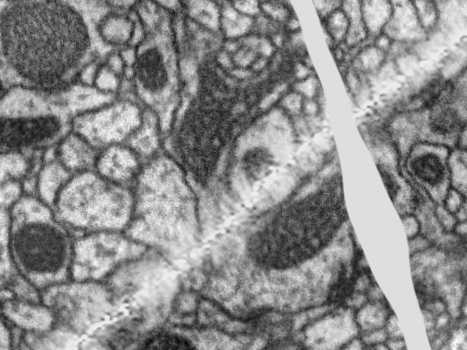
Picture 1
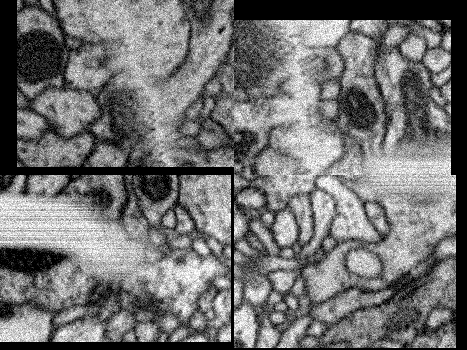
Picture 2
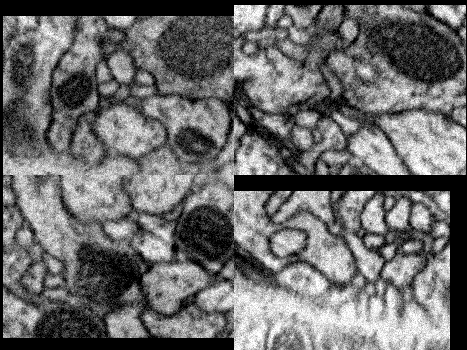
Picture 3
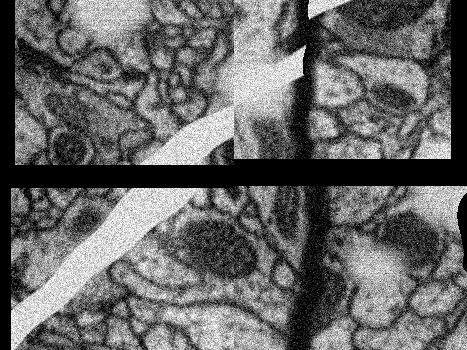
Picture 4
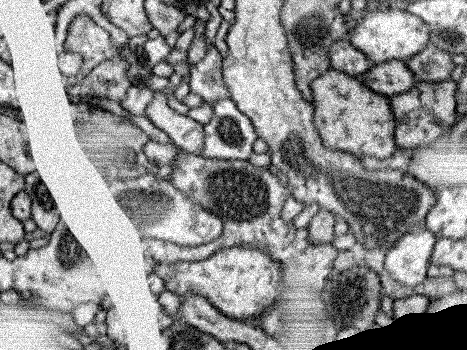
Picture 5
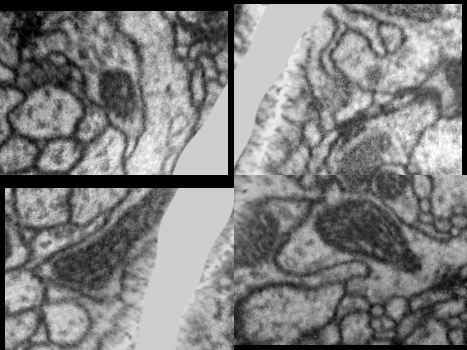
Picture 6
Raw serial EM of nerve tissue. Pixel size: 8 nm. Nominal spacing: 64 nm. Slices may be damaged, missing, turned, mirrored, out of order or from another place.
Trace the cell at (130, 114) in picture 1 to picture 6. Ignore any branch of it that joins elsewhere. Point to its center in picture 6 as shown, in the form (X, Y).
(52, 113)

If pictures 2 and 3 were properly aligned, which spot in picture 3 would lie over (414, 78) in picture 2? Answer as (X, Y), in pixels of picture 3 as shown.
(25, 49)

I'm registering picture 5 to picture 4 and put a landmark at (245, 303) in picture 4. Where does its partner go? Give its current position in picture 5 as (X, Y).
(258, 244)

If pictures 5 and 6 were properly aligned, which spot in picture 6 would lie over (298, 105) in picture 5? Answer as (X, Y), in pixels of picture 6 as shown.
(140, 149)

